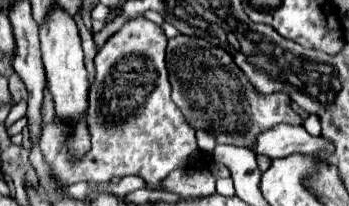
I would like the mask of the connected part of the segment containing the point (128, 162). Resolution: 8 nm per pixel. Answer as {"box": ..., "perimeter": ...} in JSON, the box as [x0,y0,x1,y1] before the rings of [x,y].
{"box":[41,16,199,190],"perimeter":[[[139,16],[135,20],[127,20],[119,32],[115,32],[101,52],[95,56],[95,84],[89,90],[89,114],[87,126],[91,134],[91,150],[81,158],[81,162],[69,162],[69,126],[65,122],[49,122],[43,126],[41,136],[41,150],[45,156],[45,162],[51,166],[53,176],[59,184],[69,186],[75,182],[111,182],[119,180],[123,176],[139,176],[145,180],[145,188],[149,190],[163,190],[163,180],[173,170],[189,168],[189,158],[199,150],[195,140],[195,130],[189,126],[181,114],[181,110],[171,100],[171,84],[167,78],[165,68],[165,46],[167,38],[163,30],[153,24],[151,20]]]}

